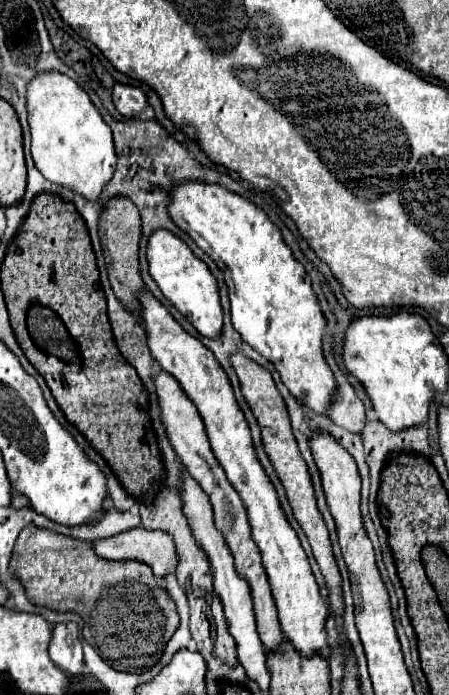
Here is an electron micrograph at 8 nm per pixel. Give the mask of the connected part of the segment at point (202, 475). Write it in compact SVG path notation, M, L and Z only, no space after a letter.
M155 369L153 377L155 377L159 405L161 405L161 419L165 423L169 441L171 441L175 453L179 455L183 467L189 471L189 475L207 493L207 497L213 505L213 513L215 513L215 527L221 531L221 535L223 535L223 539L225 539L225 543L227 543L227 547L235 559L235 571L239 577L243 577L249 583L251 601L253 601L253 609L255 609L255 621L257 621L257 633L259 633L259 637L267 649L271 649L271 647L275 649L283 641L283 633L281 633L279 619L275 613L275 601L273 601L269 581L267 581L267 575L265 575L265 569L263 569L263 563L259 557L259 549L251 539L251 529L249 529L245 507L243 507L237 491L227 481L225 471L221 469L219 461L215 459L213 451L211 451L203 419L201 419L197 407L193 405L193 401L185 395L185 391L177 383L177 379L173 375L165 373L163 369Z

